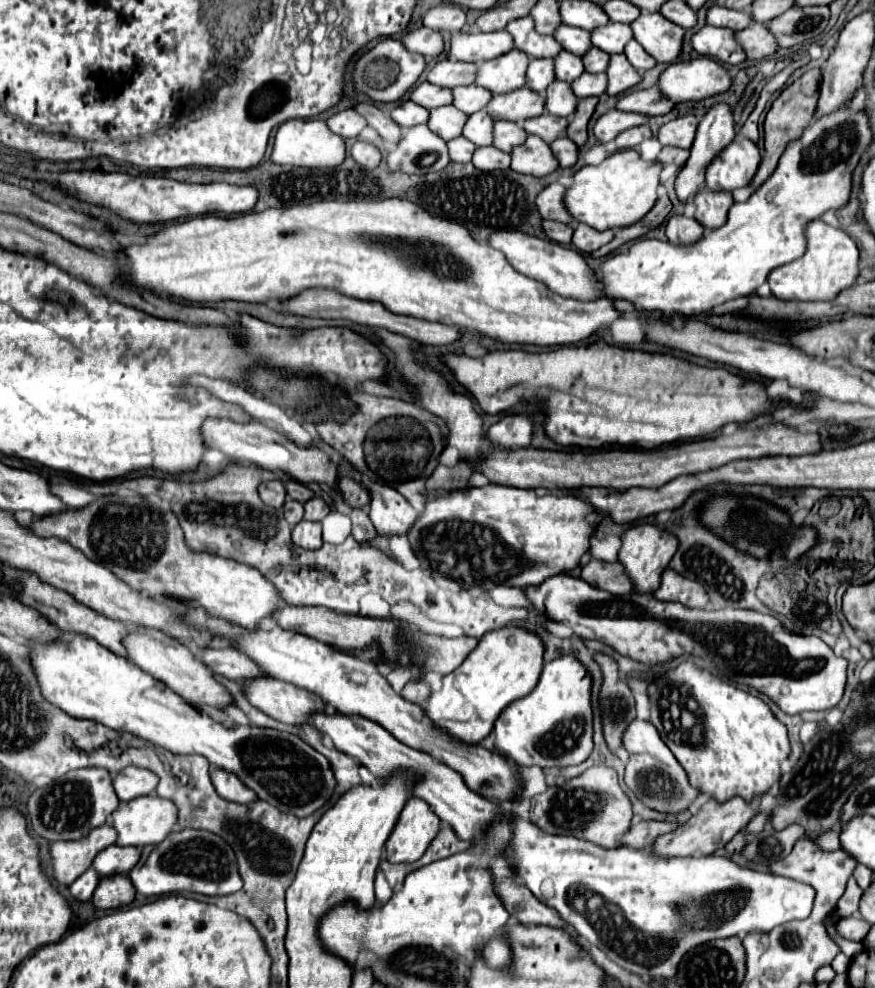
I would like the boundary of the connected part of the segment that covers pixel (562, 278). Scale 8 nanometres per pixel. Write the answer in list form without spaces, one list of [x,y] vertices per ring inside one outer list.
[[[495,231],[489,235],[487,243],[489,247],[501,251],[515,271],[527,277],[533,277],[537,281],[543,281],[555,293],[567,295],[567,297],[579,297],[579,299],[595,297],[595,285],[591,285],[591,277],[595,273],[589,269],[585,259],[575,249],[561,247],[559,243],[553,243],[549,239],[539,239],[523,231]]]

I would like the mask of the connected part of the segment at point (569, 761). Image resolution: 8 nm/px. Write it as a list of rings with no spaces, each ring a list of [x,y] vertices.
[[[573,655],[557,657],[555,661],[543,667],[537,687],[523,699],[507,705],[497,717],[493,727],[495,751],[503,755],[507,761],[513,761],[515,765],[521,767],[539,765],[545,769],[545,767],[567,767],[583,763],[593,749],[593,715],[589,699],[591,699],[591,677],[585,671],[585,667]]]

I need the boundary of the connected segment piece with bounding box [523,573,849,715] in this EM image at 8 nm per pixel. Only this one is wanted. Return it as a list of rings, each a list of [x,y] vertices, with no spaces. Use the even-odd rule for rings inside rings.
[[[567,573],[553,575],[541,585],[525,587],[523,591],[531,607],[543,609],[551,621],[571,627],[581,639],[597,639],[643,665],[665,663],[681,653],[693,653],[711,661],[729,681],[765,693],[787,715],[833,709],[845,693],[847,659],[835,655],[819,637],[787,631],[771,615],[747,609],[687,609],[657,601],[647,593],[615,597]]]

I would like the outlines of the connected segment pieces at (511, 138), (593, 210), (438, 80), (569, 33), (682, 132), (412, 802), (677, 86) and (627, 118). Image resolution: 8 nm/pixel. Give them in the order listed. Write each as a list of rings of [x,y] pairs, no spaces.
[[[495,121],[493,125],[493,147],[501,151],[511,151],[515,145],[521,145],[525,141],[525,133],[519,123],[511,121]]]
[[[635,149],[615,151],[599,165],[581,167],[573,175],[573,185],[565,191],[563,205],[577,223],[585,223],[597,231],[633,225],[655,205],[661,169],[663,165],[657,161],[643,161]]]
[[[443,59],[443,61],[437,61],[437,65],[427,73],[427,81],[439,87],[453,89],[457,85],[471,85],[473,71],[475,71],[475,65]]]
[[[559,25],[559,29],[555,29],[553,37],[557,39],[557,43],[575,53],[575,55],[583,55],[589,47],[591,47],[591,41],[589,41],[589,31],[585,29],[575,29],[575,27],[569,27],[569,25]]]
[[[685,115],[679,119],[669,121],[663,125],[657,133],[657,139],[661,145],[671,145],[679,149],[689,149],[693,139],[695,139],[695,129],[697,129],[699,119],[695,115]]]
[[[411,797],[385,843],[385,859],[389,863],[415,863],[435,839],[439,825],[441,821],[431,807],[423,799]]]
[[[707,57],[671,63],[657,81],[659,91],[675,105],[723,93],[729,85],[729,73]]]
[[[611,109],[607,111],[605,115],[601,115],[593,127],[593,133],[595,133],[595,139],[603,145],[611,143],[621,131],[629,129],[629,127],[635,127],[635,125],[643,125],[647,123],[647,117],[645,115],[639,115],[639,113],[625,113],[625,111],[617,111],[617,109]]]

